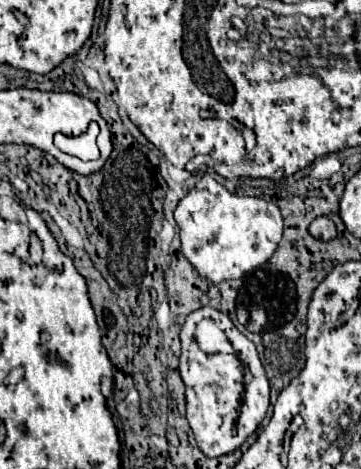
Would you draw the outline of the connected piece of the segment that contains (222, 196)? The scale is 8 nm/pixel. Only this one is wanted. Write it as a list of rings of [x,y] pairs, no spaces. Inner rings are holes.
[[[205,174],[177,204],[175,222],[181,232],[181,252],[197,274],[213,284],[237,280],[265,264],[283,238],[283,216],[277,204],[259,196],[237,196]]]

